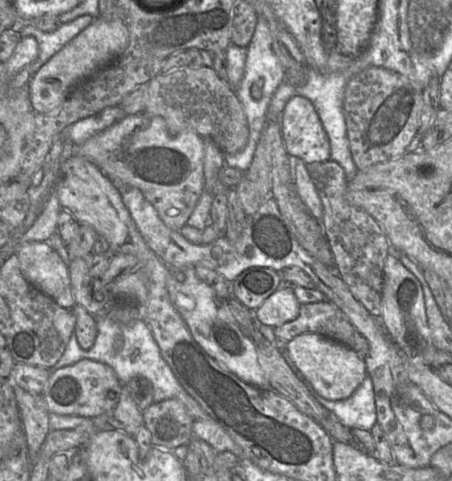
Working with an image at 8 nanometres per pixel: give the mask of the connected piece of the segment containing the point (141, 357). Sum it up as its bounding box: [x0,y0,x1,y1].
[48,313,223,438]

